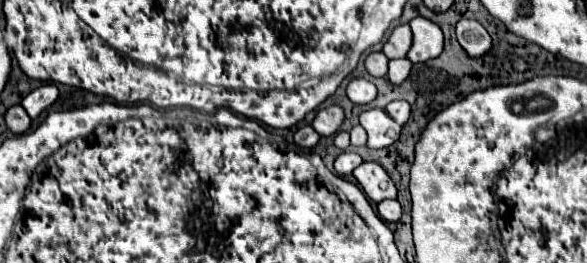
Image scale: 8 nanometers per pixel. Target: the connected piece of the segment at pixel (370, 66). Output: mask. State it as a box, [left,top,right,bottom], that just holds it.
[365,51,389,77]

